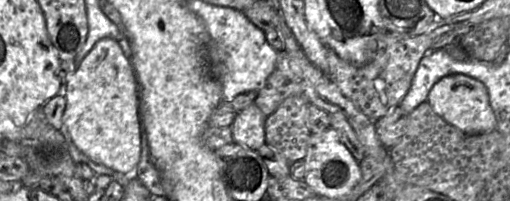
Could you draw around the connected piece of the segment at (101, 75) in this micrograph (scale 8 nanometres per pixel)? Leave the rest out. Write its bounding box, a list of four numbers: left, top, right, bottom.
[63,38,142,173]

